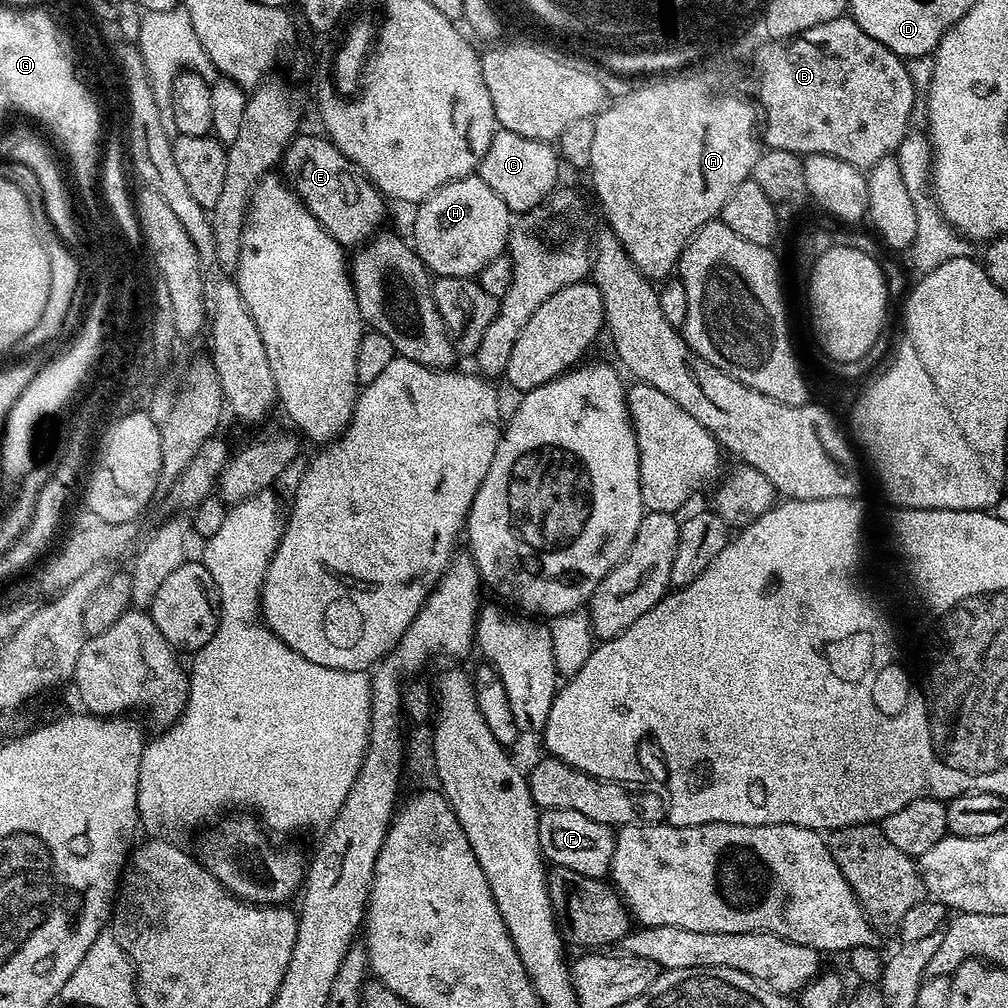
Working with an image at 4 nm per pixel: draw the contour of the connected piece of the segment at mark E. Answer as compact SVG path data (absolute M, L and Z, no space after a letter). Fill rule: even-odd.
M298 134L288 144L282 157L282 169L284 168L285 172L283 175L290 181L291 187L301 202L310 210L310 214L314 214L316 221L340 243L341 248L345 250L359 249L381 231L382 225L380 223L384 220L385 197L381 196L372 181L356 165L347 160L332 145L331 140L323 135L320 135L321 137L304 135Z

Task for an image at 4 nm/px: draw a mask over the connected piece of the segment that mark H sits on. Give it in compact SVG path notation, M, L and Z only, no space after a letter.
M478 174L442 185L415 212L416 221L412 224L411 239L424 267L436 276L479 277L480 271L490 266L494 258L505 255L508 238L514 227L514 213L506 206L506 202L502 202L502 198L498 198L498 194L494 194L494 190L490 190L490 186L486 186L486 182Z

